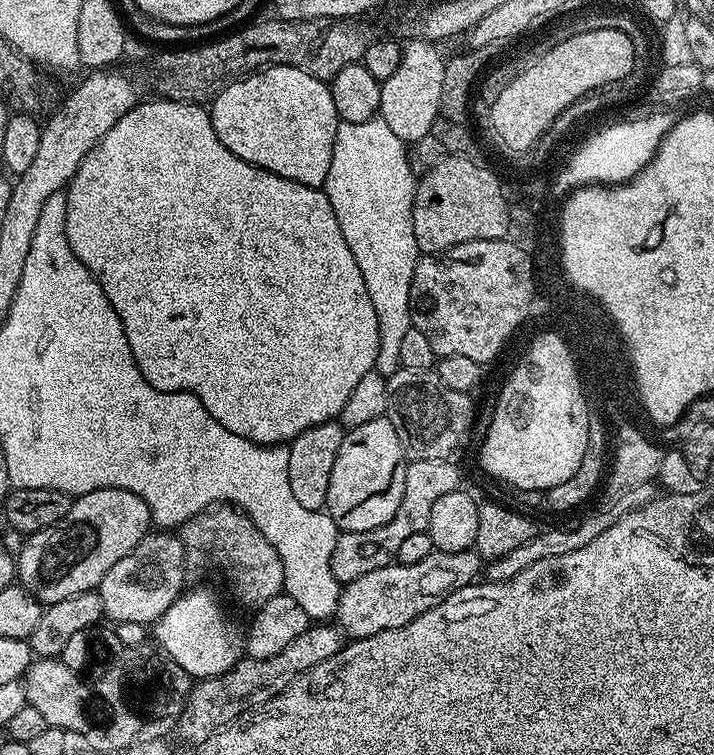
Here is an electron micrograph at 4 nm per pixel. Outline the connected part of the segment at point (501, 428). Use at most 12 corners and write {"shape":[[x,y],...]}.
{"shape":[[556,331],[494,400],[480,464],[545,491],[574,478],[590,407]]}

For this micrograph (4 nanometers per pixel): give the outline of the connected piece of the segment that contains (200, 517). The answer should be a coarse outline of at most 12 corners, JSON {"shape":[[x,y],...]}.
{"shape":[[245,512],[180,525],[184,558],[244,608],[284,592],[284,563]]}

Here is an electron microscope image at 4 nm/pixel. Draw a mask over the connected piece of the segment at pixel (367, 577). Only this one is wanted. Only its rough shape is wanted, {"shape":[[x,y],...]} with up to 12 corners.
{"shape":[[475,550],[395,562],[343,585],[361,640],[406,626],[482,572]]}

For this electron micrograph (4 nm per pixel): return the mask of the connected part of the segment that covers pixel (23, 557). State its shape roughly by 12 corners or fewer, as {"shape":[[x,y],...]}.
{"shape":[[107,488],[25,539],[16,580],[44,606],[99,589],[152,527]]}

